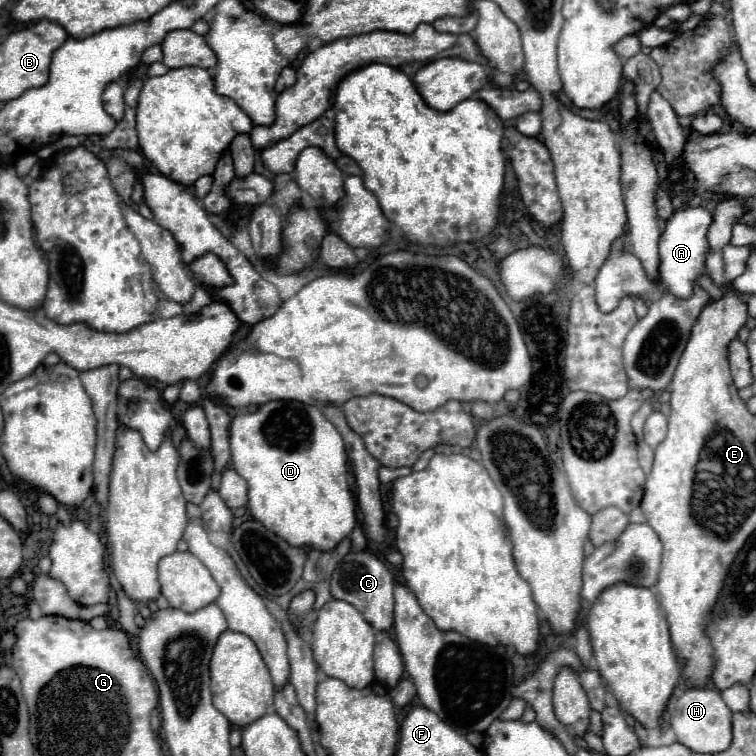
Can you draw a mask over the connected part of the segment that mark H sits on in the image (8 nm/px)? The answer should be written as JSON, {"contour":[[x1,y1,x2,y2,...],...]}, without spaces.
{"contour":[[686,688,674,700,674,710,670,710,670,726,674,728,678,742,688,746,692,752,718,754,732,742,732,712,716,688]]}

